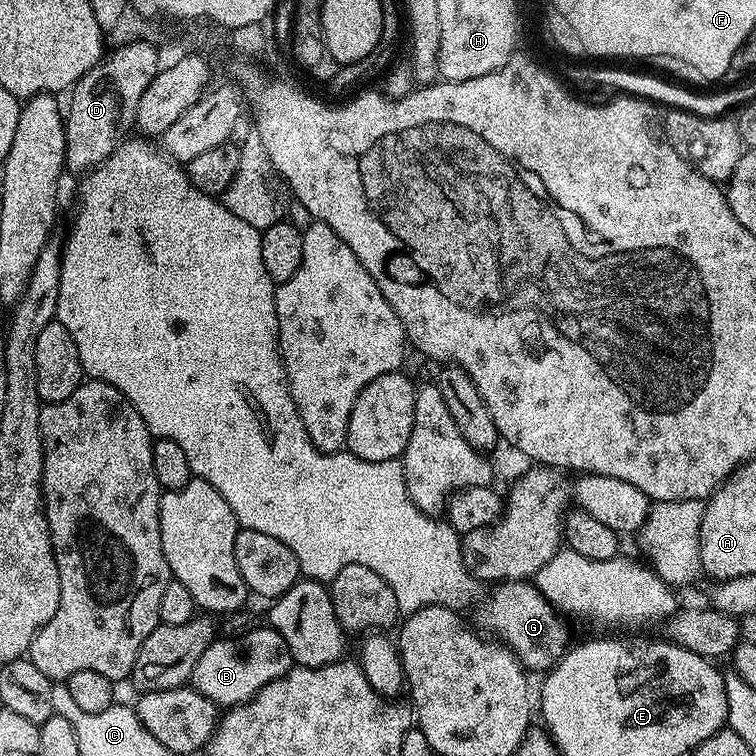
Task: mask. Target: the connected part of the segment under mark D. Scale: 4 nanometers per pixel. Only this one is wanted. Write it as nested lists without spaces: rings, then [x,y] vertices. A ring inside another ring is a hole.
[[[132,40],[129,44],[114,49],[113,52],[111,49],[100,63],[93,66],[77,84],[72,85],[70,89],[72,101],[66,104],[66,119],[64,121],[64,133],[68,143],[64,158],[71,171],[73,168],[74,171],[80,172],[79,174],[84,174],[97,168],[131,133],[128,131],[133,131],[138,106],[142,102],[142,94],[146,94],[150,82],[154,82],[157,72],[160,71],[158,56],[155,43],[151,44],[148,40]]]

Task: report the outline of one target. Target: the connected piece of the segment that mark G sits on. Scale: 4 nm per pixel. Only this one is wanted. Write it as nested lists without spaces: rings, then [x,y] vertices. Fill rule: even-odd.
[[[510,580],[497,583],[493,588],[496,589],[493,590],[492,596],[486,597],[484,601],[481,599],[475,605],[475,623],[499,643],[508,645],[512,653],[520,659],[520,665],[529,673],[547,673],[564,657],[570,647],[568,628],[564,625],[565,617],[553,608],[552,603],[536,588],[535,583]]]

